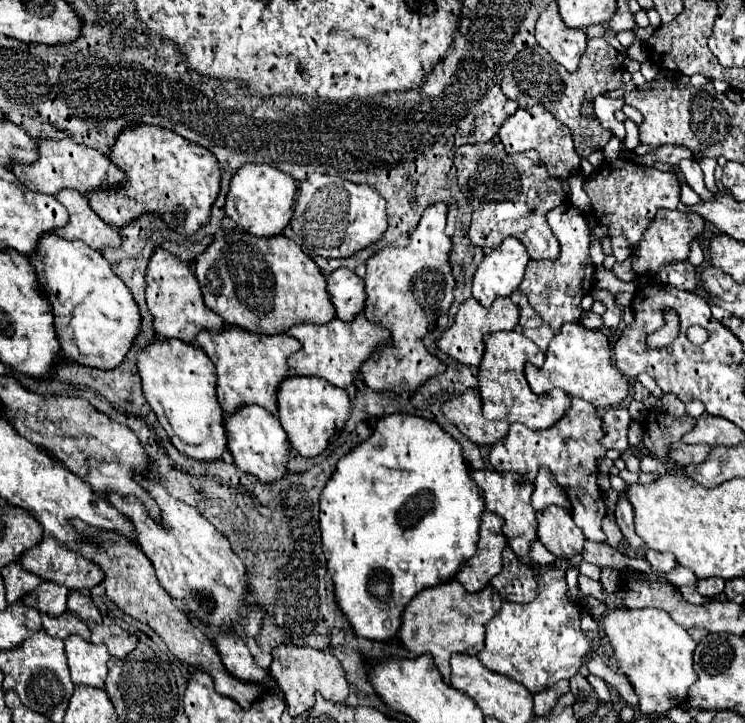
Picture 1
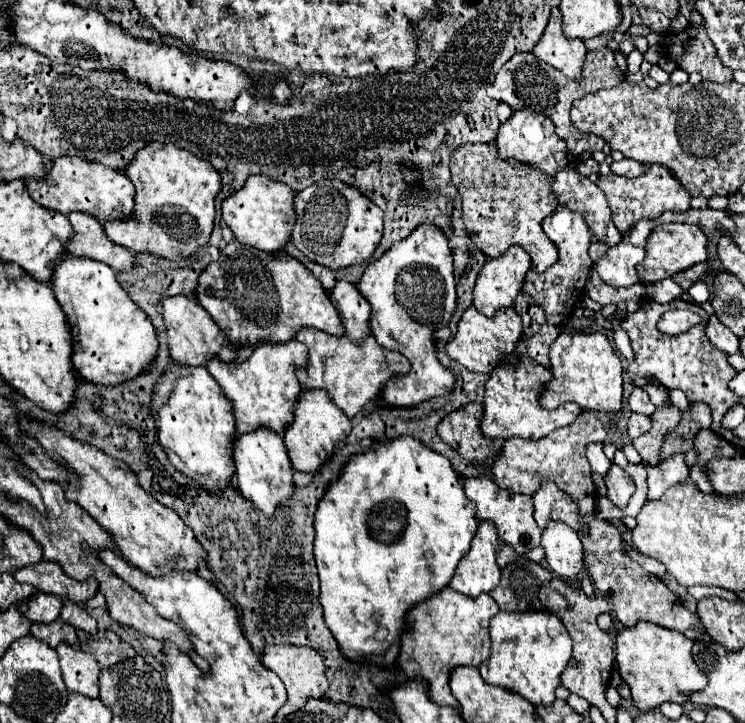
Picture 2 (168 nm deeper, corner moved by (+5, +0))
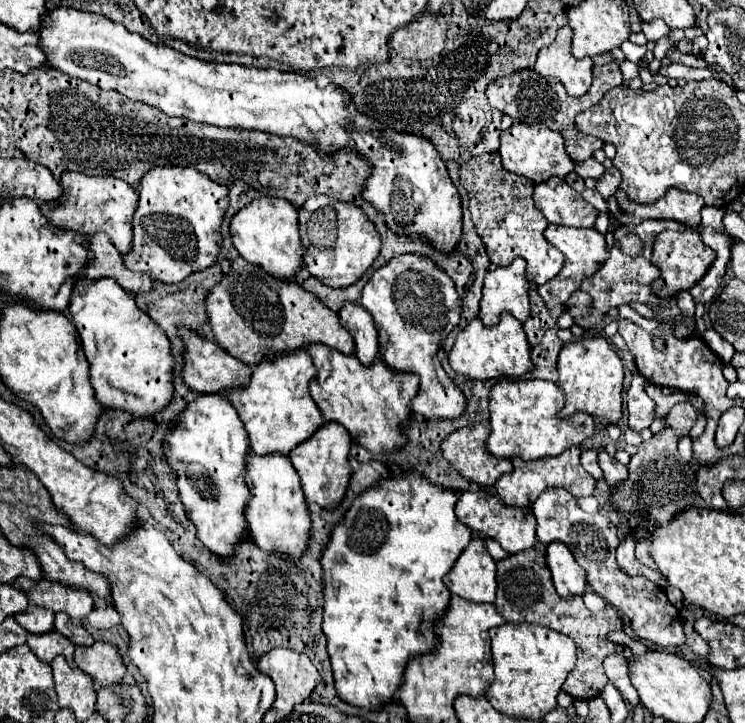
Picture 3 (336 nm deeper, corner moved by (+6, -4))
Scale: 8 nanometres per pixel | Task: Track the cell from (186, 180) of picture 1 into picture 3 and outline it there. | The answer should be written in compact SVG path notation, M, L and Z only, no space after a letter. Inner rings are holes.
M155 166L139 182L139 206L135 212L133 248L121 254L133 272L145 272L153 280L175 284L191 272L209 268L221 248L221 220L229 206L229 190L195 168Z

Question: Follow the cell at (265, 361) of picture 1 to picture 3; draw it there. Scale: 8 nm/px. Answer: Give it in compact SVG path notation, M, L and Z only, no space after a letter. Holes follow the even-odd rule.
M297 348L289 354L277 354L275 358L255 364L251 382L245 388L229 388L223 392L223 396L239 412L239 418L249 434L249 446L255 454L289 454L323 424L323 416L309 394L311 380L313 360L305 348Z

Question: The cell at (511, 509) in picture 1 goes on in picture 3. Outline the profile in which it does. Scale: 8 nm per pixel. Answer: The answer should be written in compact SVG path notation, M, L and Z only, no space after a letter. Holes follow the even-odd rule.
M483 488L465 490L461 494L461 498L459 498L459 502L457 502L455 514L473 532L497 540L501 544L501 548L507 550L509 554L519 554L523 550L535 548L535 544L537 544L537 538L535 538L535 516L533 516L531 508L527 508L527 506L525 508L507 506L507 504L503 504L499 498L495 498L493 494L489 494Z

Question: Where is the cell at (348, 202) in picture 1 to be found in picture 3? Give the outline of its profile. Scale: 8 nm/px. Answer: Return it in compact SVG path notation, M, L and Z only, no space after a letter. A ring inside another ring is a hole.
M315 194L299 208L299 234L307 270L331 288L345 288L359 280L381 248L381 236L367 214L359 206L327 194Z

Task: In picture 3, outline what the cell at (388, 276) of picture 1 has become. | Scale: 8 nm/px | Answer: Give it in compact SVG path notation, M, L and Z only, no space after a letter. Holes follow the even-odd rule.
M401 254L377 268L361 294L361 306L373 316L379 340L385 340L381 358L401 372L415 372L421 378L411 408L425 418L457 418L465 410L465 396L439 366L439 342L457 324L461 300L453 280L423 254Z

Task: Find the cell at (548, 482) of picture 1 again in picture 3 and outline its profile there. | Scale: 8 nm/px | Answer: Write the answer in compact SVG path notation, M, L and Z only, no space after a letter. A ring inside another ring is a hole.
M551 488L545 490L531 506L537 518L537 538L541 544L553 540L565 542L573 552L577 564L587 572L587 584L595 594L599 594L607 604L611 604L627 622L631 632L649 644L657 644L665 650L679 648L683 644L683 626L679 620L679 610L667 600L663 588L641 576L629 576L615 564L615 548L619 544L617 528L603 514L593 514L593 518L583 512L573 494L567 490Z

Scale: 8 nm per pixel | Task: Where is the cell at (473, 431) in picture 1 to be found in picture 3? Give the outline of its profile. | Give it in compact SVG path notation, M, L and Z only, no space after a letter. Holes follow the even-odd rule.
M483 420L483 422L477 422L473 426L465 426L465 428L459 428L455 432L451 432L443 442L441 442L441 450L443 450L443 458L455 468L459 470L459 474L463 474L465 478L477 482L477 484L485 484L485 486L493 486L493 482L497 482L503 474L511 472L513 466L511 466L511 460L509 458L495 458L493 454L487 454L487 448L485 448L485 440L487 440L487 434L491 432L491 426L489 426L489 420Z

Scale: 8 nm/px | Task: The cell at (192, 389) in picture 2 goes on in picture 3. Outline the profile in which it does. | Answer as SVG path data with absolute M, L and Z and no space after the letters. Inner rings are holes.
M197 394L179 414L163 448L169 466L177 472L179 498L197 526L199 540L219 558L229 558L235 542L247 530L243 510L251 496L245 484L247 432L235 408L219 394Z

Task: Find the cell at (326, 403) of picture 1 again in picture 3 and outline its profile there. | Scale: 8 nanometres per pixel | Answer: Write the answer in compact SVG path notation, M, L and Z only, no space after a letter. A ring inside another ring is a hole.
M327 422L319 426L319 430L311 434L311 438L307 438L299 446L295 446L295 450L291 450L289 460L301 478L301 486L307 496L307 502L317 502L323 508L331 508L341 500L351 476L349 448L351 448L349 432L341 424Z

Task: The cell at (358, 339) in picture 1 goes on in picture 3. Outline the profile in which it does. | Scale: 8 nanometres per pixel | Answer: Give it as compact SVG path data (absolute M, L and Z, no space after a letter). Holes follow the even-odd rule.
M309 344L305 350L317 368L317 376L311 384L311 398L325 420L343 424L353 440L373 454L393 452L407 442L401 428L407 424L405 420L411 414L409 402L419 388L419 378L415 374L391 370L381 358L375 358L373 364L365 366L357 356L343 354L325 344Z

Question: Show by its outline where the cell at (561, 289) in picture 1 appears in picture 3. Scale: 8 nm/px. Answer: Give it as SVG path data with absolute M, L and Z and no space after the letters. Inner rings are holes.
M549 224L545 228L545 238L565 254L565 264L561 268L561 272L551 278L549 282L537 286L537 292L539 296L543 298L543 302L547 304L549 308L549 314L551 318L559 318L563 312L565 312L565 302L571 298L573 292L579 290L581 282L589 276L593 276L597 272L597 262L605 262L605 256L607 256L607 248L605 248L605 238L603 234L599 234L595 228L575 228L575 226L561 226L561 224Z

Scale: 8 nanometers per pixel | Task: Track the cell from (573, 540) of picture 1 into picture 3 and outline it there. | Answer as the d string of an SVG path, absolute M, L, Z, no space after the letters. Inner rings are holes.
M551 542L545 548L547 566L553 574L553 586L563 596L581 596L585 592L583 568L575 562L571 550L563 542Z

